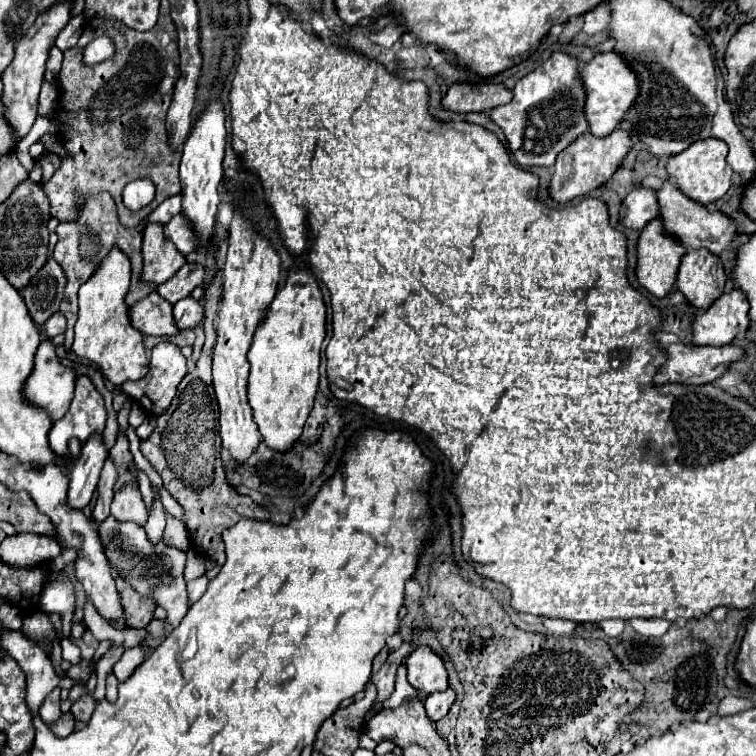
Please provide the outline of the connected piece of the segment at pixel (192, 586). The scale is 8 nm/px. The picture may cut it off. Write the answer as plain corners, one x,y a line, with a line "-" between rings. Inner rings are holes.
204,574
200,578
187,582
189,606
195,603
205,593
208,586
208,578

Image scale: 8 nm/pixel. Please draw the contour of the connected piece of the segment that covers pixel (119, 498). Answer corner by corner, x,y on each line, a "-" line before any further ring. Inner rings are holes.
125,484
119,488
119,492
115,492
111,514
117,520
133,520
139,524
147,522
147,508
139,492
139,484

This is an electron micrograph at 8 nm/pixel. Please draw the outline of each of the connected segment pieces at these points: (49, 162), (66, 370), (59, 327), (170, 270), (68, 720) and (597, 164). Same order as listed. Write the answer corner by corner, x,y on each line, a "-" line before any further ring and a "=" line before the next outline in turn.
47,154
39,164
43,168
43,182
47,182
55,174
55,170
61,166
61,158
57,154
=
41,342
35,356
31,380
27,380
25,396
33,404
47,408
53,420
59,420
71,402
75,378
75,372
69,366
61,364
55,348
49,342
=
57,312
55,316
51,316
51,320
45,322
45,334
47,336
65,334
65,328
67,328
67,318
61,312
=
151,222
143,232
143,280
163,284
167,282
181,266
187,264
185,256
171,244
163,232
163,224
=
65,712
61,714
61,718
51,726
51,730
57,734
57,736
67,736
73,732
73,726
75,726
75,718
71,712
=
615,130
611,136
605,136
605,138
587,134
587,136
581,136
581,140
575,140
575,144
565,148
557,156
553,178
551,178
553,200
557,200
559,204
565,204
577,196
585,196
591,190
603,186
607,180
615,176
615,172
623,164
623,158
631,150
631,146
633,146
633,140
631,140
631,132
627,130

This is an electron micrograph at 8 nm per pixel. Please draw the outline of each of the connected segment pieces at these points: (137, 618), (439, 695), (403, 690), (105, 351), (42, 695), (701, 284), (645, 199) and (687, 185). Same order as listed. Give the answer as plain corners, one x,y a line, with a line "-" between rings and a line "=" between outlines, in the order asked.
113,572
113,578
117,582
117,590
121,594
123,608
127,612
127,626
145,628
151,622
151,618
153,618
155,604
151,604
151,600
143,600
143,596
135,596
131,592
131,588
127,588
127,584
121,582
119,572
=
447,688
447,690
443,690
443,692
435,692
435,694
427,696
427,700
425,700
427,716
431,716
433,722
441,720
441,718
449,712
451,704
455,702
455,696
457,696
457,694
455,694
453,688
=
401,664
399,670
397,670
395,690
393,690
393,694
387,700
383,700
383,708
399,708
403,702
407,702
413,696
419,696
419,690
413,688
407,682
407,668
405,668
405,664
=
119,248
101,260
93,276
79,288
79,318
75,324
73,352
79,358
95,362
103,376
121,386
127,380
139,380
147,374
147,356
143,346
143,334
131,326
129,306
125,302
131,286
131,260
=
21,630
5,632
1,636
1,646
7,652
11,652
11,656
17,660
17,664
23,668
27,676
27,710
33,716
39,714
43,700
47,698
51,688
55,688
61,680
55,674
49,656
45,656
45,652
35,642
29,642
=
691,250
683,256
675,286
699,310
709,308
725,290
727,274
719,256
707,250
=
635,188
621,206
621,224
625,228
641,230
647,222
659,216
659,200
657,190
653,188
=
705,138
705,140
697,140
693,142
683,154
671,156
667,162
667,172
671,178
677,180
681,192
685,192
685,196
701,202
701,204
711,204
717,202
719,198
723,198
727,194
727,190
731,188
731,172
727,170
727,144
719,138

